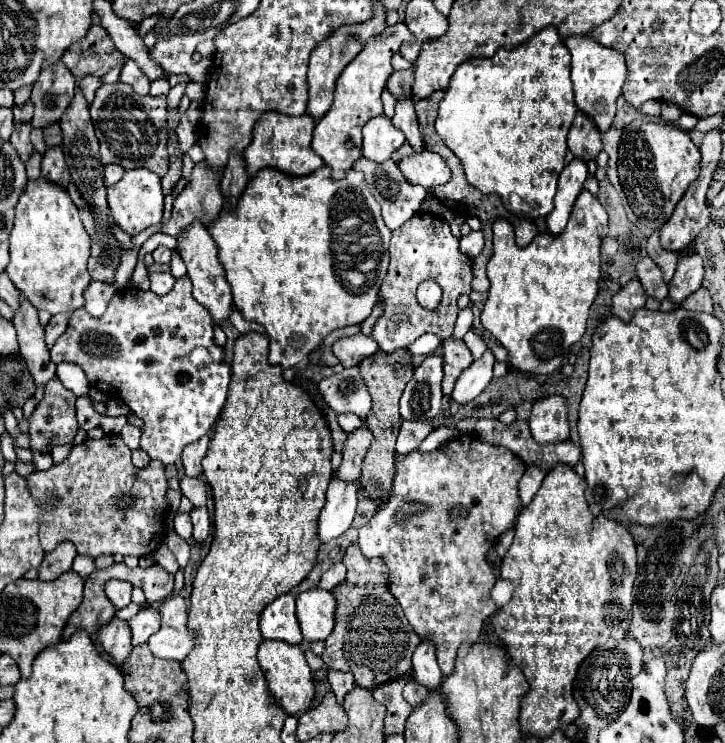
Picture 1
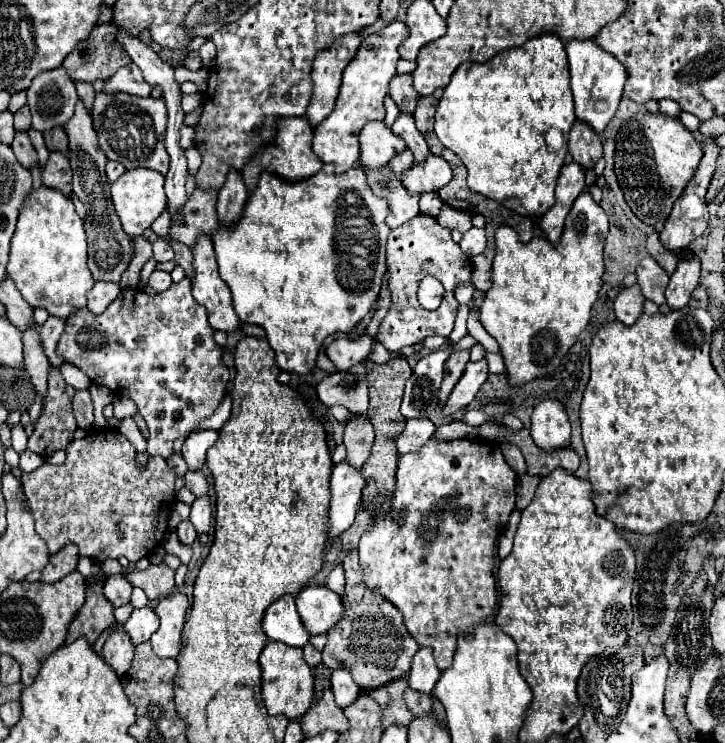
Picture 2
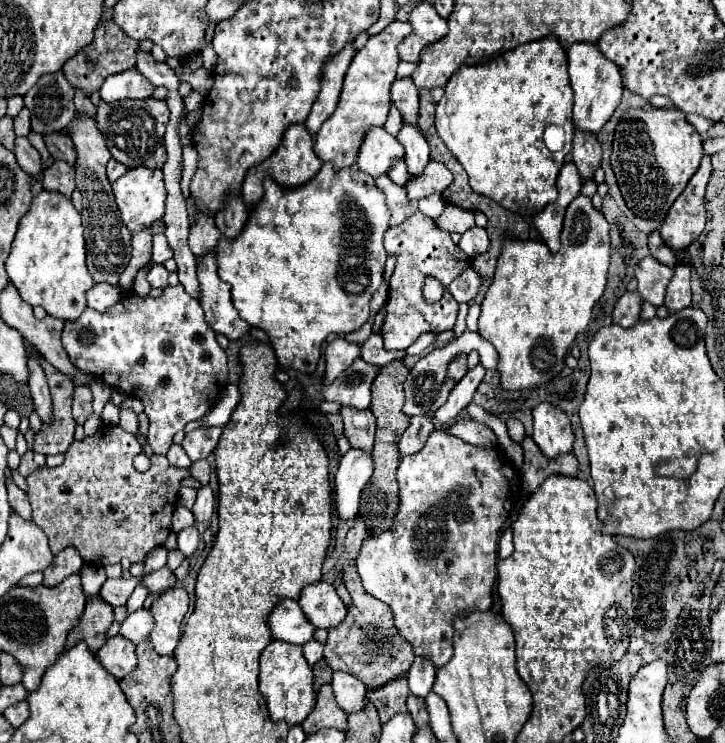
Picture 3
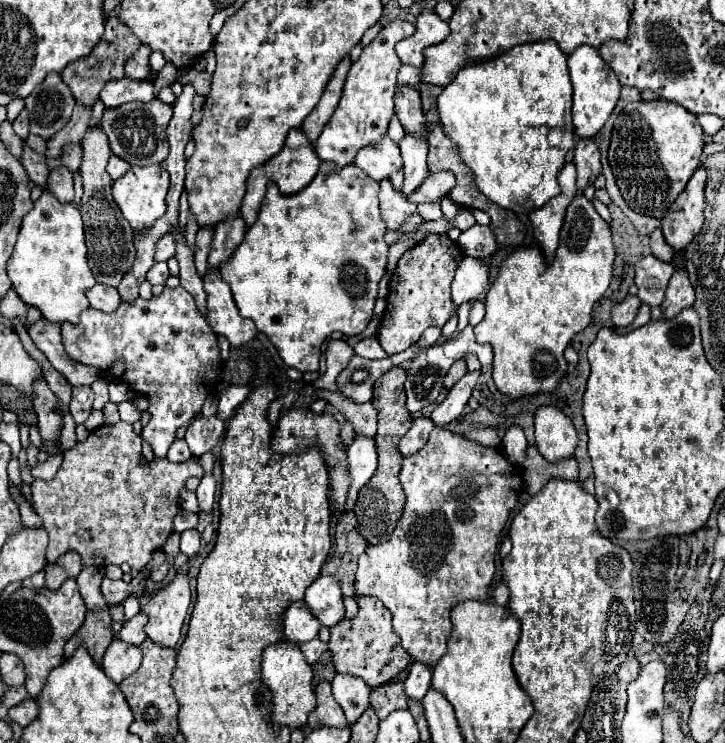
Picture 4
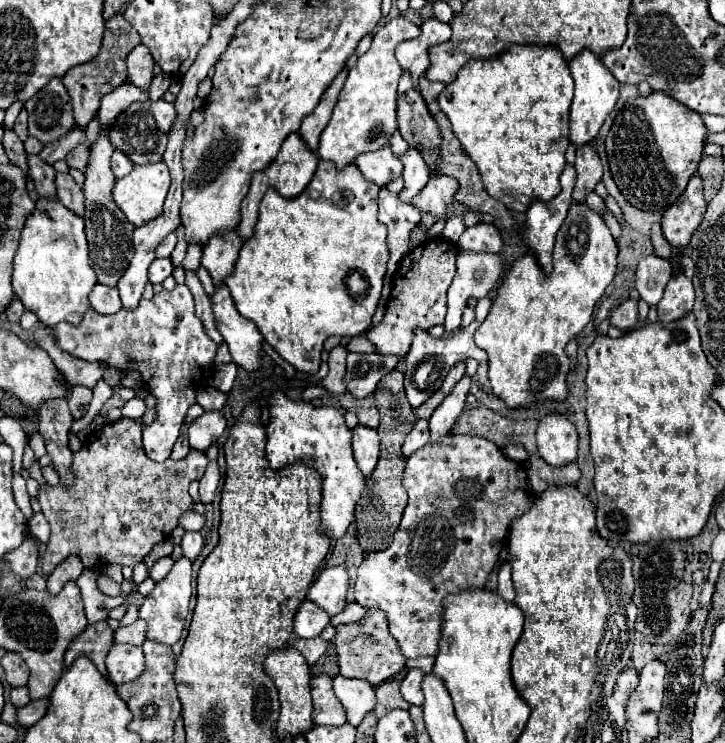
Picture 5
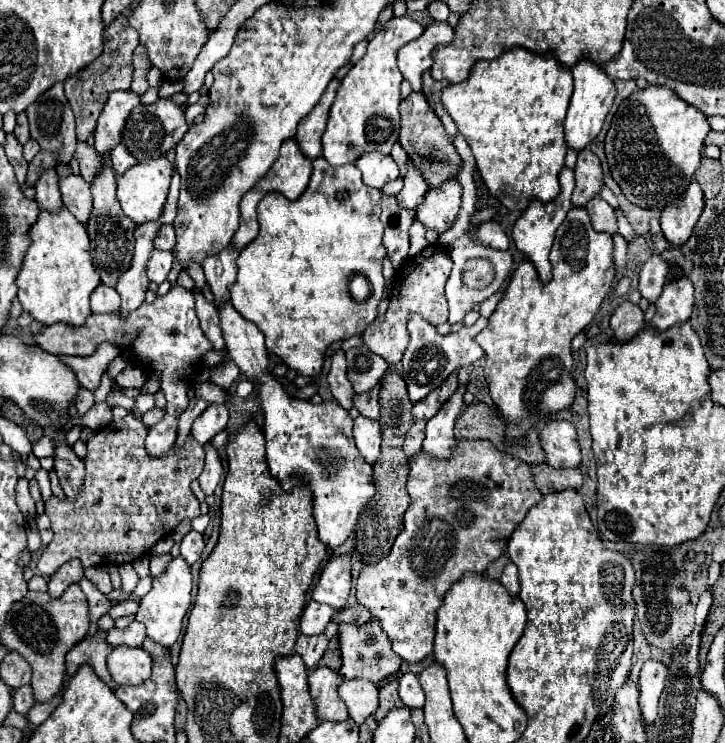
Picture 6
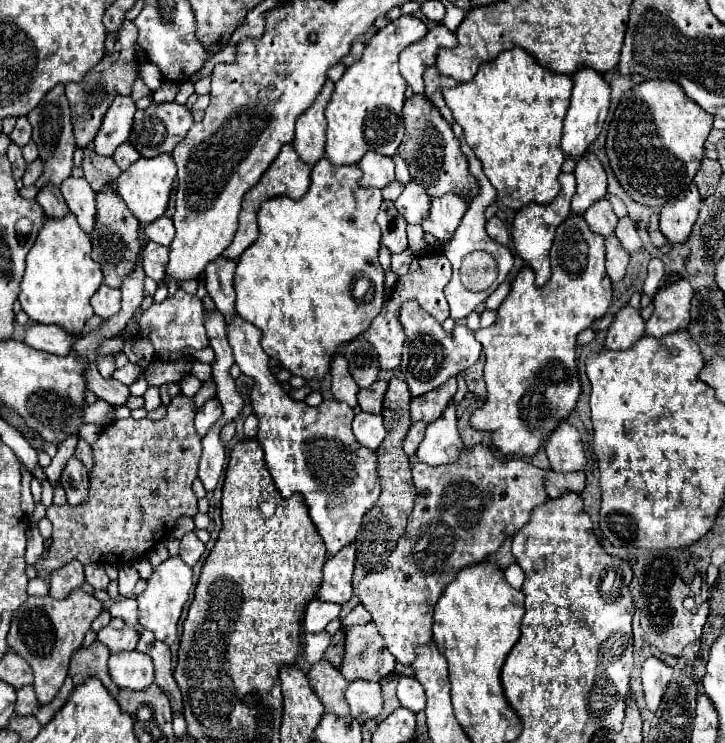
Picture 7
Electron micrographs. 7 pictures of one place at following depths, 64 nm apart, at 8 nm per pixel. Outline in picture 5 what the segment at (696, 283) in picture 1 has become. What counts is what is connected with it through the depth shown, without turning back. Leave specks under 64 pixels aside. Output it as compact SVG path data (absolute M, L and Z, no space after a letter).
M676 274L666 284L664 298L658 304L658 318L662 324L678 320L692 310L692 304L694 304L692 282L684 274Z

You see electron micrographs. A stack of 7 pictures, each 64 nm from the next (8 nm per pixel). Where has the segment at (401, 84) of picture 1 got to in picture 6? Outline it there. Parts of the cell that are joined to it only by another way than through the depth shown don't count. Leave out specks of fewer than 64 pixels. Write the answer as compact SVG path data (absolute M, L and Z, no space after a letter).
M412 92L408 98L400 102L400 144L416 162L416 166L424 172L424 178L430 186L440 186L444 180L454 178L456 164L462 164L458 152L454 150L452 142L444 132L444 126L424 100L422 92Z

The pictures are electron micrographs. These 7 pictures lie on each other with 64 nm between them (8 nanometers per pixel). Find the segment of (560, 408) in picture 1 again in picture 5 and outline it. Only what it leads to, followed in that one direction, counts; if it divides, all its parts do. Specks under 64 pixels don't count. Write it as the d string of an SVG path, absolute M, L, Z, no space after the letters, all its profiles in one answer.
M556 412L546 414L538 422L536 440L538 440L538 454L550 466L564 466L576 460L578 434L574 424L566 416Z

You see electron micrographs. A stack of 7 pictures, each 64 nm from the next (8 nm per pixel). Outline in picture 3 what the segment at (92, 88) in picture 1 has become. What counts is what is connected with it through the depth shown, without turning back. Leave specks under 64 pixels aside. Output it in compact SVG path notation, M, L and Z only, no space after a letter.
M76 90L76 98L74 98L74 104L76 104L76 110L78 112L86 112L88 116L94 116L96 114L96 106L92 104L92 100L88 98L88 94Z

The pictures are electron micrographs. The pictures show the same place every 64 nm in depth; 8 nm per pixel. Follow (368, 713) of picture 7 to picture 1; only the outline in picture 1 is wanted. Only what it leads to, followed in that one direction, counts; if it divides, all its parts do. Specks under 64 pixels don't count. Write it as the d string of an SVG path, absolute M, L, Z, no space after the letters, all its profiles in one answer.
M328 670L328 684L332 688L332 692L336 694L338 704L344 702L344 696L354 688L354 678L350 672L336 672L336 670Z

